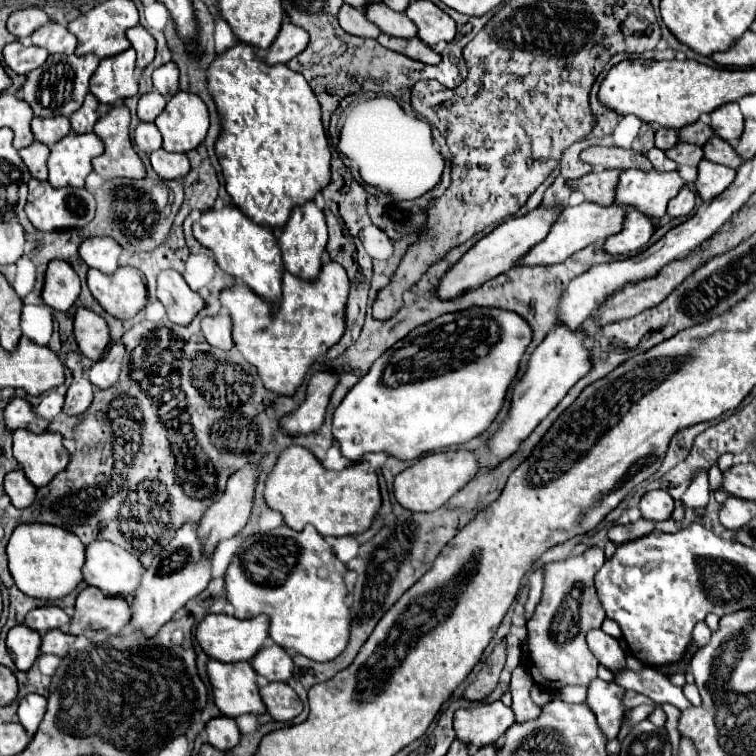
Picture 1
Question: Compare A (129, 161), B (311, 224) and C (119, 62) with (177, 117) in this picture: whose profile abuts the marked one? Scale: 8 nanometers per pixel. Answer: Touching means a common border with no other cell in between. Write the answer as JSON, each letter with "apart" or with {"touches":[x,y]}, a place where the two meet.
{"A":"apart","B":"apart","C":"apart"}

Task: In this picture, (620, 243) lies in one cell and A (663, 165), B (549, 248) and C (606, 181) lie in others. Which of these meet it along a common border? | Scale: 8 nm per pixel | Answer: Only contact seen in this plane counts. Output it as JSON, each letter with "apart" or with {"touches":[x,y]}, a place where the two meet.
{"A":"apart","B":{"touches":[622,226]},"C":"apart"}

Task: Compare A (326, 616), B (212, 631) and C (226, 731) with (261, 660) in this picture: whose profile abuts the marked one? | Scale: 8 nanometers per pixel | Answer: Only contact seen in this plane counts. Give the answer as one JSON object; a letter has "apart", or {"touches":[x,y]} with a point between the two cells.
{"A":{"touches":[281,646]},"B":{"touches":[257,651]},"C":"apart"}

